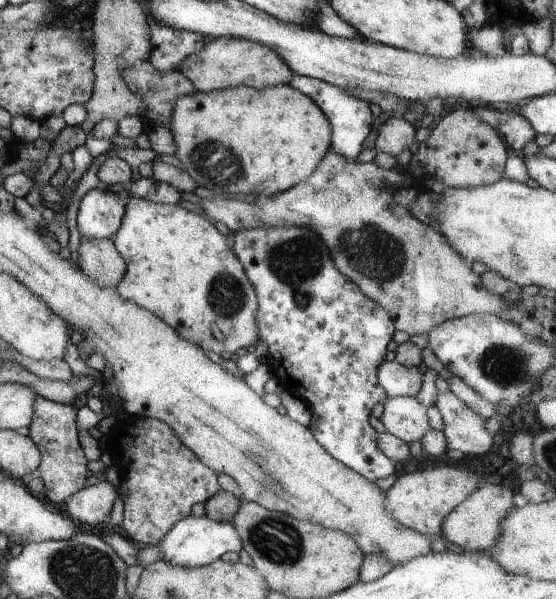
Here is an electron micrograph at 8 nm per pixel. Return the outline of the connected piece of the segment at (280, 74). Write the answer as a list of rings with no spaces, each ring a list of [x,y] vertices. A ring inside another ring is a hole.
[[[213,38],[199,51],[191,54],[181,63],[184,76],[190,79],[196,91],[210,92],[244,85],[255,89],[288,85],[293,78],[293,70],[282,60],[274,47],[248,39]]]

